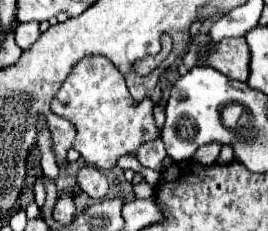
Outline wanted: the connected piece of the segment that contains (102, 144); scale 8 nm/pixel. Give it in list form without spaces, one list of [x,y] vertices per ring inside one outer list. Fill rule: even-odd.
[[[88,55],[78,61],[52,101],[52,111],[76,125],[74,149],[98,169],[114,167],[122,155],[134,153],[138,145],[160,135],[152,109],[154,103],[148,97],[142,103],[134,103],[122,73],[104,55]]]

